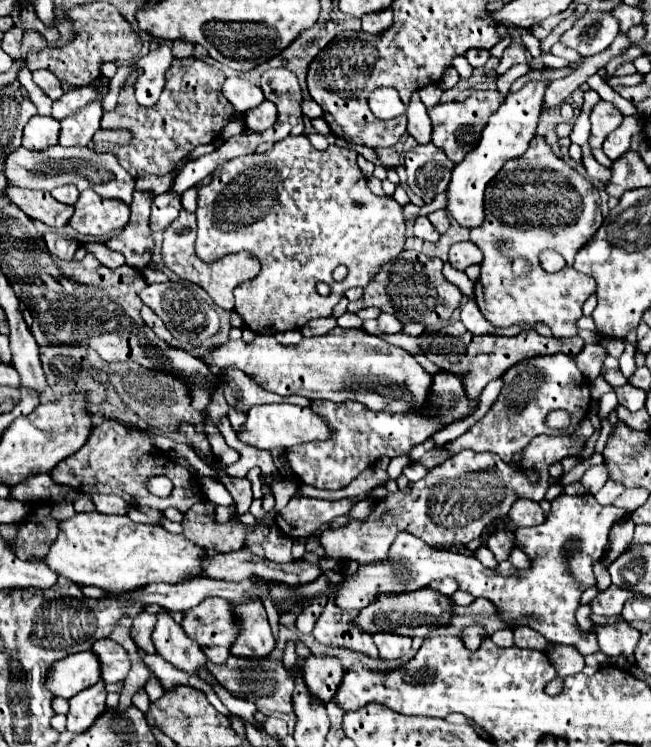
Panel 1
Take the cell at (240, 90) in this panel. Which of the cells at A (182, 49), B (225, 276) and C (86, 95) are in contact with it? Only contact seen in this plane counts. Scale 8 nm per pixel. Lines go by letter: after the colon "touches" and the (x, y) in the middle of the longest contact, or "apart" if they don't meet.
A: apart
B: apart
C: apart

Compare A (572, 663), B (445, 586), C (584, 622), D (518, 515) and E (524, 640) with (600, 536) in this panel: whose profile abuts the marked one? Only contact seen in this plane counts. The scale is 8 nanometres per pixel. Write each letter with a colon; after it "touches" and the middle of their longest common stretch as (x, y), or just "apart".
A: touches (569, 645)
B: touches (443, 578)
C: touches (575, 622)
D: touches (532, 526)
E: touches (534, 630)

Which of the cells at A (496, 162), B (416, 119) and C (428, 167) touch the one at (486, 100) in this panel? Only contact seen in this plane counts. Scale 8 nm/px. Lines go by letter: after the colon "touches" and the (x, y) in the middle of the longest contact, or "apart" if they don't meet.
A: touches (482, 131)
B: touches (431, 124)
C: touches (443, 152)

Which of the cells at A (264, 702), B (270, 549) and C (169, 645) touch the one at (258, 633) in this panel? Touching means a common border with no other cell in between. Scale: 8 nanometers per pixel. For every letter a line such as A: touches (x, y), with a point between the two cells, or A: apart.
A: touches (249, 657)
B: apart
C: apart

